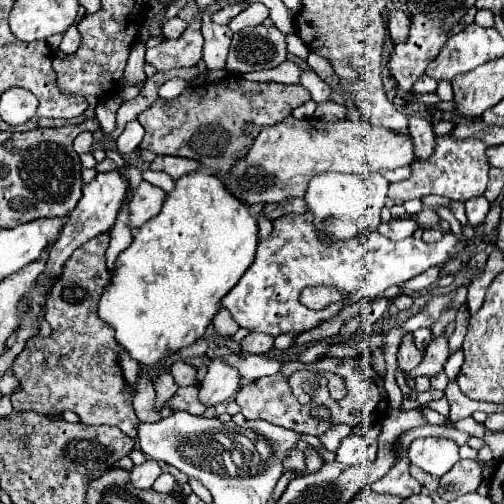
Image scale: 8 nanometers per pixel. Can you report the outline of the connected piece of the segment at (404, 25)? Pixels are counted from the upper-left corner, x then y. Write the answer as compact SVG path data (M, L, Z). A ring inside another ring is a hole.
M392 11L388 17L388 31L394 43L402 43L408 37L408 29L410 29L410 17L402 11Z

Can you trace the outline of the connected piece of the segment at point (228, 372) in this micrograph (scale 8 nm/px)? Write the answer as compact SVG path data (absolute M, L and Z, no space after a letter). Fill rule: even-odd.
M214 359L208 363L208 373L200 383L200 403L204 403L206 407L224 403L238 391L238 385L240 385L238 371Z

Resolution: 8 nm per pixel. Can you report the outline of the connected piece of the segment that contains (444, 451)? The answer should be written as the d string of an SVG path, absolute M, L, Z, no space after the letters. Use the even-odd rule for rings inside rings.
M426 437L426 439L416 439L410 445L408 459L410 463L418 465L430 475L442 477L460 461L458 455L458 445L452 439L446 437Z

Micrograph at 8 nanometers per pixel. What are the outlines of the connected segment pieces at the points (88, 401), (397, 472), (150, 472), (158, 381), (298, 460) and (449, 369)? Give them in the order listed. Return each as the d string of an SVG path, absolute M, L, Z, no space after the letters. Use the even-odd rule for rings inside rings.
M106 233L92 237L88 243L80 245L68 259L68 263L64 265L64 273L56 281L56 285L46 301L44 319L50 323L52 335L50 337L38 335L32 341L28 341L28 347L24 349L24 353L20 353L18 359L14 361L12 373L20 379L20 391L12 395L12 405L14 405L14 411L18 411L18 413L36 411L36 413L44 413L44 415L50 415L50 413L62 415L62 411L70 409L86 425L112 425L112 427L118 427L120 431L124 431L128 437L136 439L136 419L138 417L130 405L132 397L124 393L124 375L122 375L122 367L120 367L120 345L116 343L116 339L112 335L112 327L108 327L108 323L104 323L98 317L98 301L100 301L100 295L104 293L104 287L108 287L108 281L110 281L110 273L106 269L106 257L104 257L106 249L108 249Z
M400 459L400 463L396 463L396 467L392 467L392 471L388 471L388 475L384 475L384 479L380 479L380 493L392 493L398 497L408 497L420 491L420 483L410 475L408 471L410 463L408 459Z
M146 461L146 463L138 465L138 467L132 467L130 481L138 489L150 489L160 473L162 473L162 469L160 469L160 465L156 461Z
M162 373L154 379L154 391L156 391L156 409L160 409L168 399L174 397L178 385L170 373Z
M295 448L290 452L290 456L283 460L283 466L285 469L294 469L297 471L305 470L305 456L300 449Z
M462 348L451 354L444 364L444 372L450 380L457 378L464 363Z

